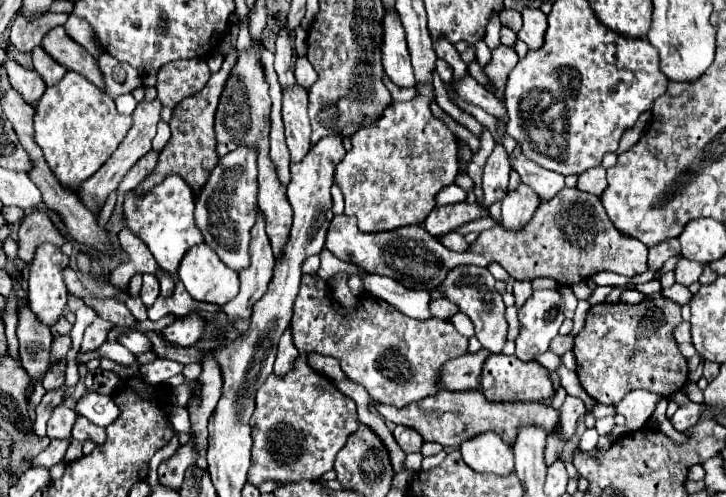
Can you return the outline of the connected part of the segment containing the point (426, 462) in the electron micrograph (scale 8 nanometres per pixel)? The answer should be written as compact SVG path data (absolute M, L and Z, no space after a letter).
M441 452L441 454L437 454L437 456L429 456L429 458L423 458L423 464L421 464L421 472L431 472L431 470L435 470L437 466L441 466L441 462L445 460L445 456L447 456L447 452Z

